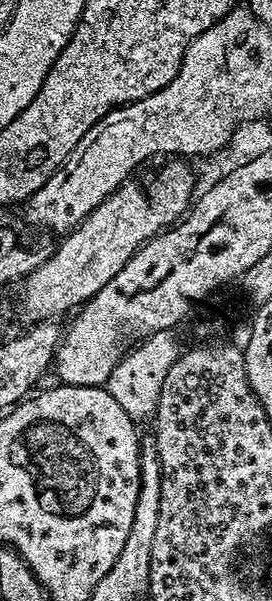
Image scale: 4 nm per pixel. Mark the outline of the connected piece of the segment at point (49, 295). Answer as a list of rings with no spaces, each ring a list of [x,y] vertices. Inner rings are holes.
[[[182,159],[167,161],[170,162],[147,183],[146,193],[137,185],[137,180],[126,181],[108,200],[100,203],[100,207],[96,207],[89,213],[81,225],[65,234],[59,240],[62,242],[59,243],[58,250],[55,253],[53,250],[47,256],[46,261],[40,263],[40,267],[33,269],[24,278],[21,282],[22,313],[27,317],[27,322],[37,323],[58,319],[61,318],[61,313],[68,312],[67,314],[69,314],[71,311],[85,305],[87,301],[91,301],[96,295],[96,291],[100,291],[100,287],[104,287],[104,283],[108,283],[108,279],[112,279],[112,275],[116,275],[116,271],[120,271],[120,267],[124,267],[124,263],[128,263],[128,259],[132,259],[135,251],[153,237],[157,237],[159,233],[169,229],[189,210],[192,204],[194,181],[191,166]]]

